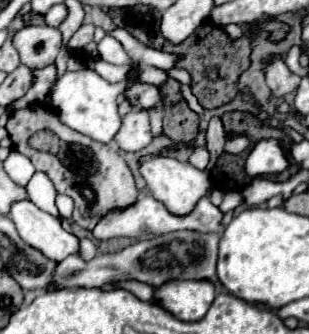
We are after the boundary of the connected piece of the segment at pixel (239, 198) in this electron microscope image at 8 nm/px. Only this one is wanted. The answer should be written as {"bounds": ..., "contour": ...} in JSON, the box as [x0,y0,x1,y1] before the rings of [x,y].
{"bounds":[219,191,244,213],"contour":[[[231,191],[226,193],[219,208],[223,213],[226,213],[226,212],[232,211],[233,208],[237,208],[242,204],[244,204],[244,197],[242,193]]]}

